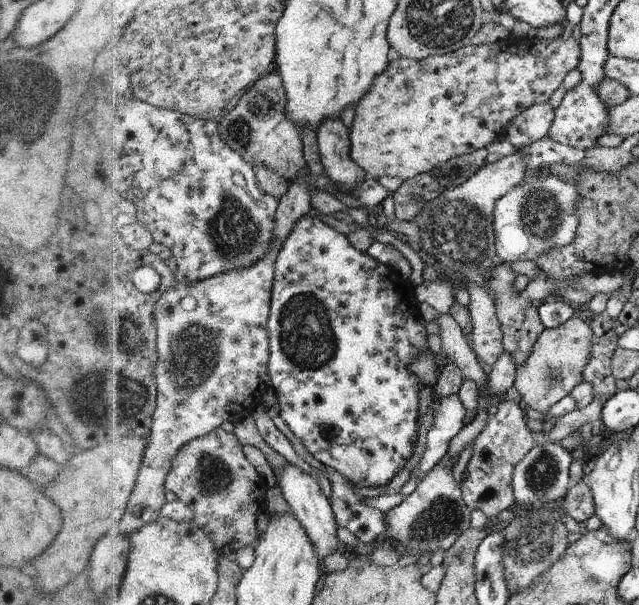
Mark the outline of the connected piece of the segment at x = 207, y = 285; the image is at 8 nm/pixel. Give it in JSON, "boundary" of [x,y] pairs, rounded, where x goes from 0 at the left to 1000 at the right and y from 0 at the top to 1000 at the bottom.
{"boundary":[[[473,291],[455,302],[451,321],[440,329],[433,354],[432,397],[419,423],[376,446],[360,446],[335,460],[326,460],[304,469],[285,469],[258,479],[257,493],[247,499],[244,529],[247,529],[250,598],[244,608],[249,636],[247,673],[241,684],[239,714],[219,780],[211,817],[207,817],[200,848],[189,864],[189,883],[210,884],[255,853],[254,843],[263,833],[260,807],[263,783],[271,764],[288,737],[310,724],[324,721],[346,707],[351,698],[371,701],[397,686],[404,671],[432,673],[437,668],[430,636],[426,633],[424,549],[421,534],[427,516],[427,486],[430,484],[433,435],[448,397],[457,390],[466,364],[487,354],[490,347],[488,301],[485,293]]]}

